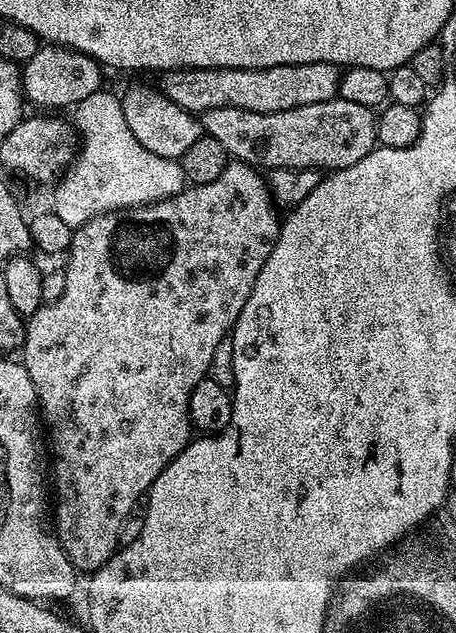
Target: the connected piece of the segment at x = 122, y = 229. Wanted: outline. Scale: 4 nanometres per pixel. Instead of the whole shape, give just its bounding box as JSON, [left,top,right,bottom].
[23,160,281,575]

